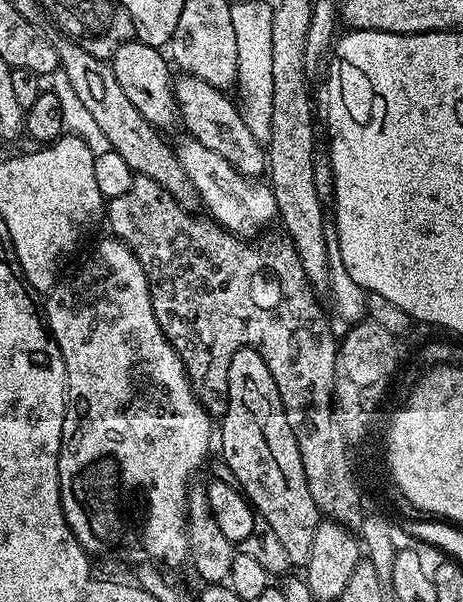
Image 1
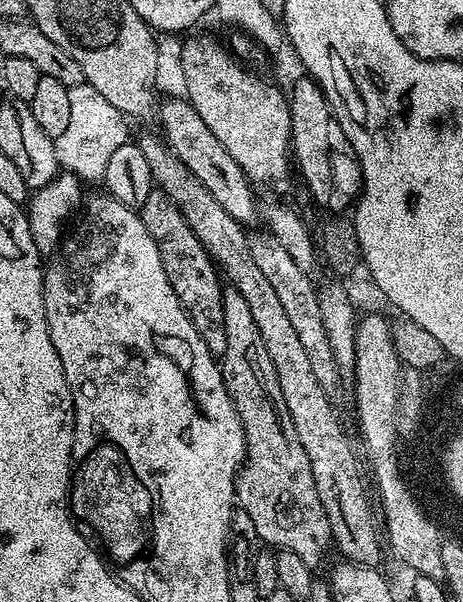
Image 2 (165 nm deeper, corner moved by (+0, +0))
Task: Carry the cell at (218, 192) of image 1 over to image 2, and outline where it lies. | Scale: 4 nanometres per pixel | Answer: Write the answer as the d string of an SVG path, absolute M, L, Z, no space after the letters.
M264 234L262 238L255 237L252 240L251 250L254 262L257 263L257 267L260 267L269 283L273 285L285 313L289 316L293 329L297 331L301 347L309 358L309 365L313 369L313 373L317 375L319 385L326 390L328 395L335 395L339 389L339 376L332 349L330 349L326 332L324 332L319 310L318 290L315 284L313 286L312 278L295 265L293 258L286 253L286 250L282 249L281 244L270 234Z

